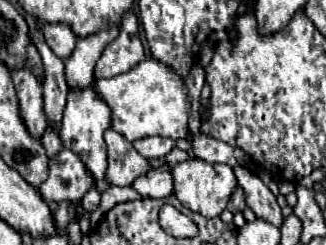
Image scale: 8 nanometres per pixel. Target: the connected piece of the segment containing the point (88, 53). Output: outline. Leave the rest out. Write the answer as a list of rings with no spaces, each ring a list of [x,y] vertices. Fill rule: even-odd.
[[[113,24],[107,30],[99,30],[77,40],[75,52],[65,60],[65,76],[71,88],[85,88],[87,84],[91,84],[95,64],[103,54],[103,48],[107,48],[107,44],[111,44],[119,36],[119,32],[119,24]]]

